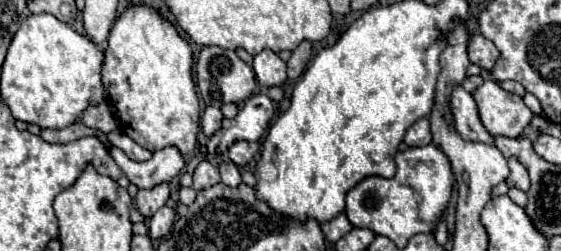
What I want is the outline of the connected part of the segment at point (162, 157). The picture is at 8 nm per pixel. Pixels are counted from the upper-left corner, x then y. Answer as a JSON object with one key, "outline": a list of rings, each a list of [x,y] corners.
{"outline":[[[176,146],[156,150],[148,162],[132,162],[120,148],[110,148],[114,162],[138,188],[152,188],[160,182],[170,182],[184,166],[184,156]]]}

